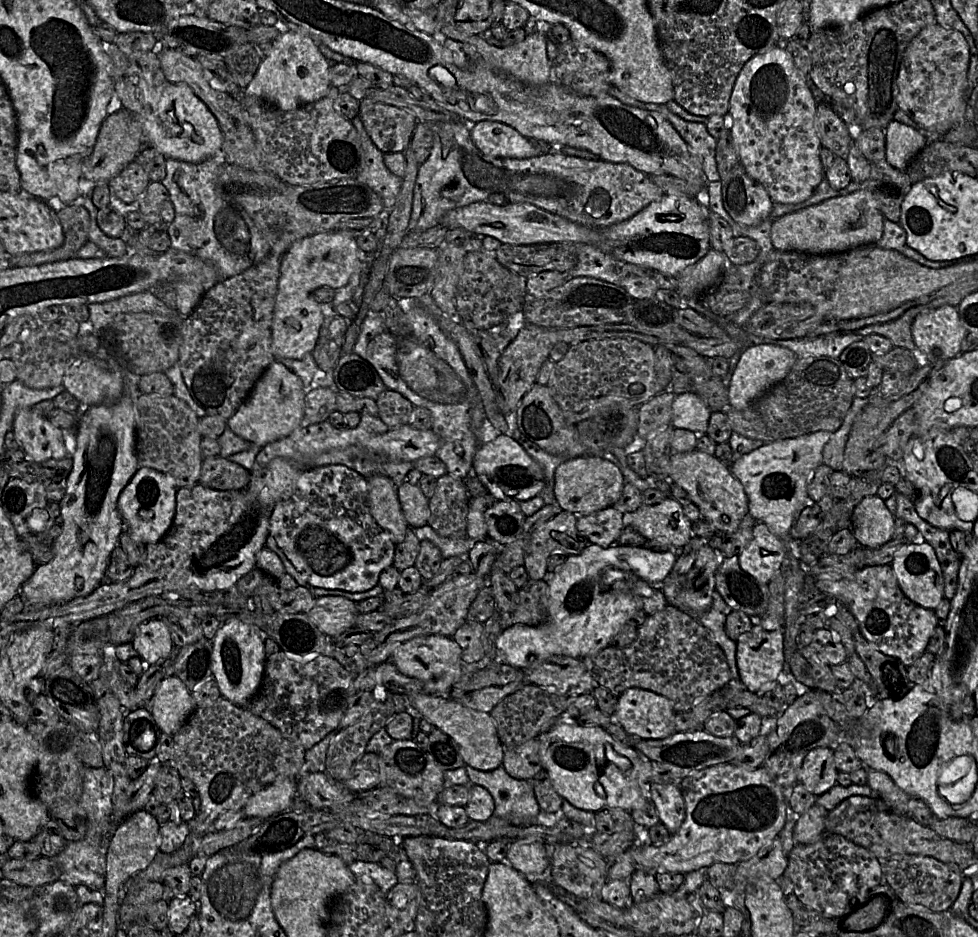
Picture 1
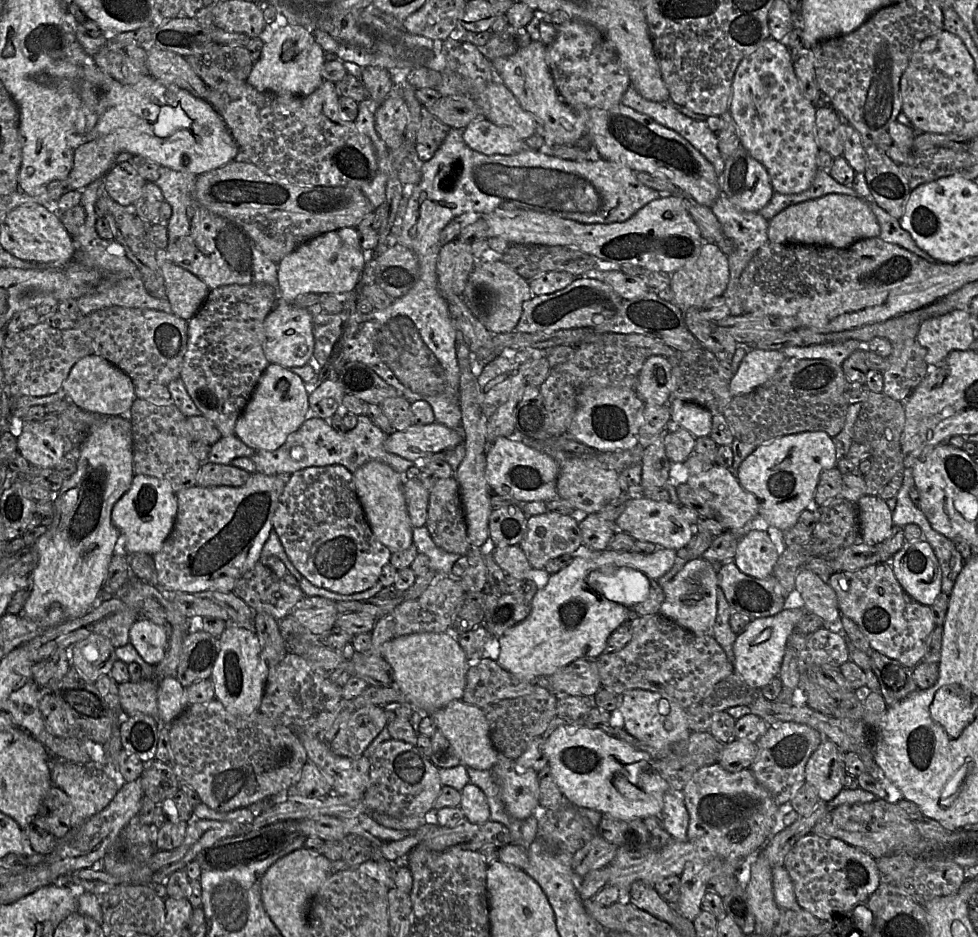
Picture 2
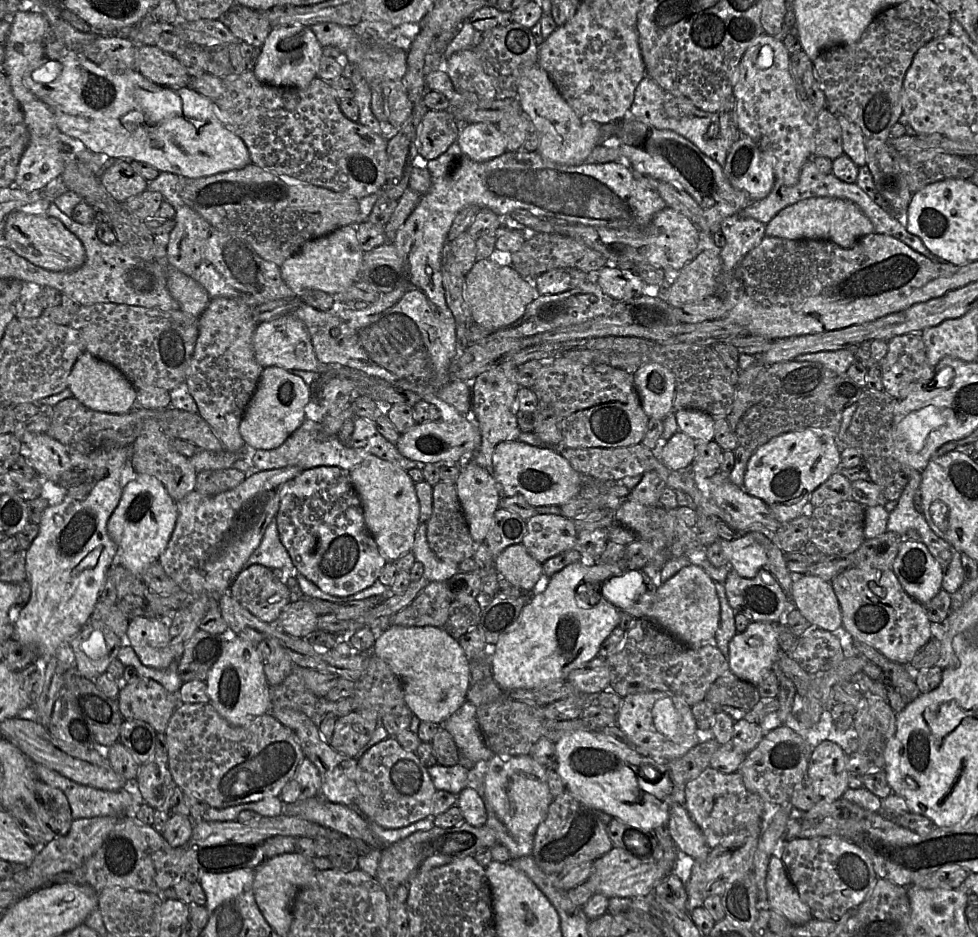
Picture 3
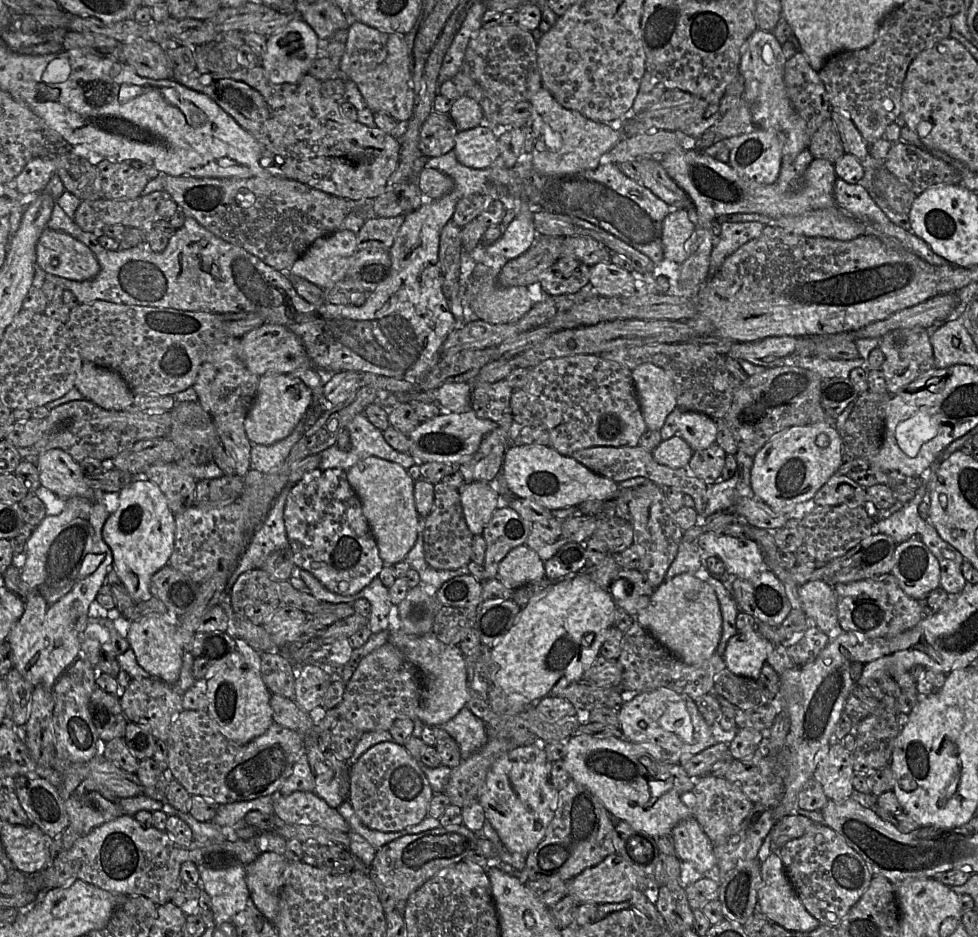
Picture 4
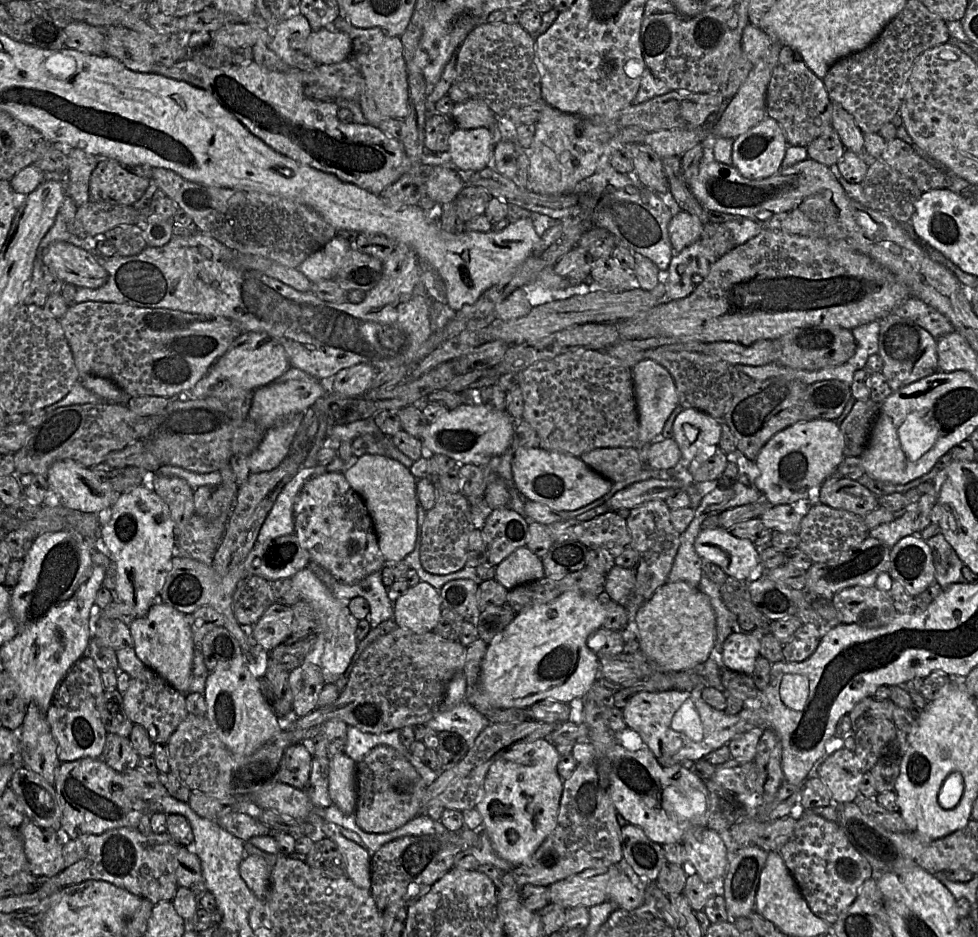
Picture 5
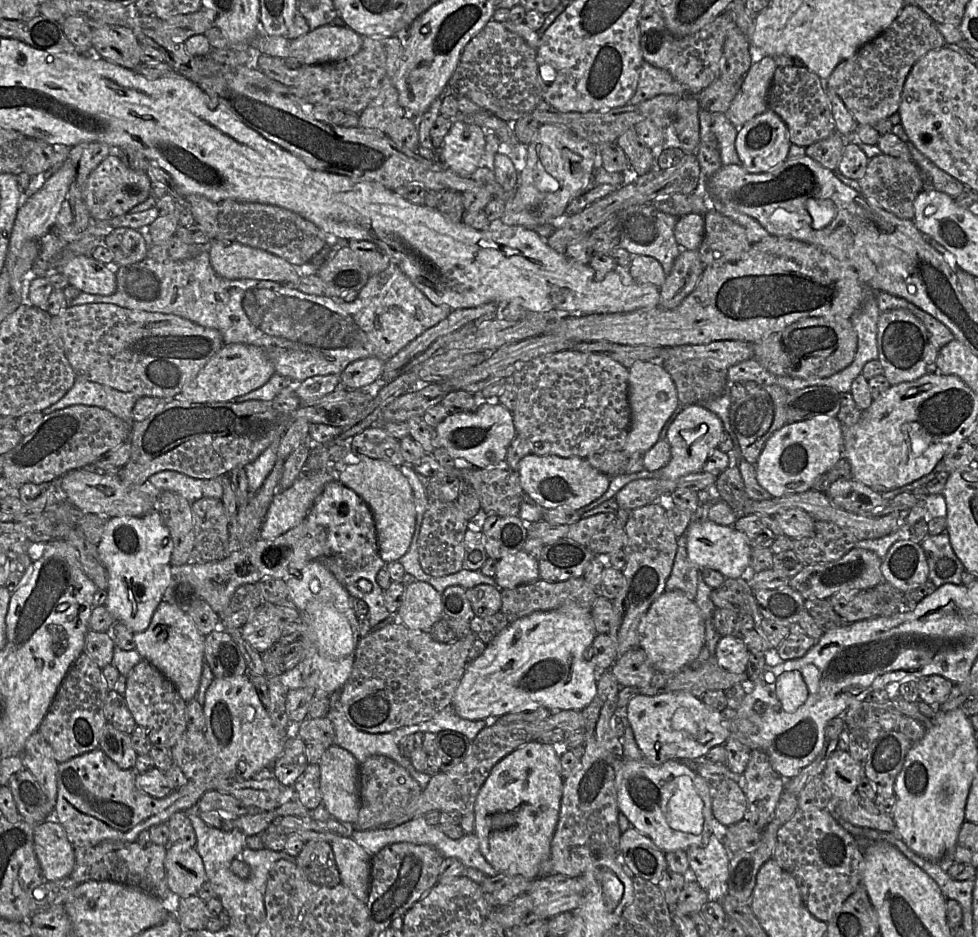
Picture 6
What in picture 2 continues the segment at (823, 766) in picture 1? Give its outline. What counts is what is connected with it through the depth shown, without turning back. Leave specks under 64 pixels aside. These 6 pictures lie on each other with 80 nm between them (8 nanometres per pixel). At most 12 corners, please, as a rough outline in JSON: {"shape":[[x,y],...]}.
{"shape":[[825,739],[811,754],[805,782],[821,802],[844,788],[843,752]]}

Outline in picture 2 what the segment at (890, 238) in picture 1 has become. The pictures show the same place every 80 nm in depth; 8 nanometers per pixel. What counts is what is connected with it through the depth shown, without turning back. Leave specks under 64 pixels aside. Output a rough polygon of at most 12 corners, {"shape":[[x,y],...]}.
{"shape":[[868,202],[880,226],[879,238],[929,263],[939,263],[917,246],[900,221]]}

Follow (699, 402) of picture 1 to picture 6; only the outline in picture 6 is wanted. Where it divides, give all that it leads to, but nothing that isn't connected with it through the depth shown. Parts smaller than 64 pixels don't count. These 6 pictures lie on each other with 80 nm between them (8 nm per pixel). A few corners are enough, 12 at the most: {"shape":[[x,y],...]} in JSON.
{"shape":[[684,406],[660,478],[701,472],[725,433],[720,417]]}

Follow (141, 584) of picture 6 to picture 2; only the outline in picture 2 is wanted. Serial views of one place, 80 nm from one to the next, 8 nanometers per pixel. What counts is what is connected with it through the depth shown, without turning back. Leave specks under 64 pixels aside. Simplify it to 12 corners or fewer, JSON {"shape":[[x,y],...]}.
{"shape":[[134,475],[111,512],[125,554],[153,556],[173,529],[168,481]]}

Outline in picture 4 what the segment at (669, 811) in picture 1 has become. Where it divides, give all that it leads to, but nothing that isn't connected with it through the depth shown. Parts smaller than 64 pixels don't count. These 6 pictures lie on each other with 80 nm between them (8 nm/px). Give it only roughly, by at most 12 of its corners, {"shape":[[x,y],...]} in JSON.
{"shape":[[694,817],[672,830],[677,857],[714,875],[714,845]]}

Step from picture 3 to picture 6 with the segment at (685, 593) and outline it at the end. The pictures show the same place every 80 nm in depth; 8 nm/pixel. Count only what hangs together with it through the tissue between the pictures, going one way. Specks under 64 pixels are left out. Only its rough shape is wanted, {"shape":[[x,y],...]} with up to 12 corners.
{"shape":[[665,591],[638,627],[655,672],[689,666],[705,641],[695,601]]}

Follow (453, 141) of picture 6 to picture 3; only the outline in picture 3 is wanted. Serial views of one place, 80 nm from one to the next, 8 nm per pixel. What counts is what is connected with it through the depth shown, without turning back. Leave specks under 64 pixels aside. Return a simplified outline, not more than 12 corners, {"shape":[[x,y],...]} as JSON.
{"shape":[[462,125],[457,143],[476,162],[508,152],[497,125]]}

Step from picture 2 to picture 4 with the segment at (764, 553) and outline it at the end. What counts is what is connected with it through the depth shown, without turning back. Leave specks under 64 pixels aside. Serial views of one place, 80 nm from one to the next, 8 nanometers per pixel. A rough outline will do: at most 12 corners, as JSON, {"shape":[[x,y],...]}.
{"shape":[[705,532],[696,543],[730,576],[749,580],[766,568],[752,539]]}

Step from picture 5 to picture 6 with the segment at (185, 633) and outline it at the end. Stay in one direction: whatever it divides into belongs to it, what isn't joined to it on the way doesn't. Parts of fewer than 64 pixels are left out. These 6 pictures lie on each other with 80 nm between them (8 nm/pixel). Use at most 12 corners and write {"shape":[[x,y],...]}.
{"shape":[[162,601],[134,633],[141,659],[185,702],[196,698],[205,636]]}

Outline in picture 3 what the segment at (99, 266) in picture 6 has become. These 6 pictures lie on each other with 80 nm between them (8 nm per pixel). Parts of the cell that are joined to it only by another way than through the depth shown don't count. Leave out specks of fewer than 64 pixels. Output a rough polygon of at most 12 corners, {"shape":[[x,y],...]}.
{"shape":[[12,212],[3,240],[49,271],[86,259],[81,241],[59,219]]}

